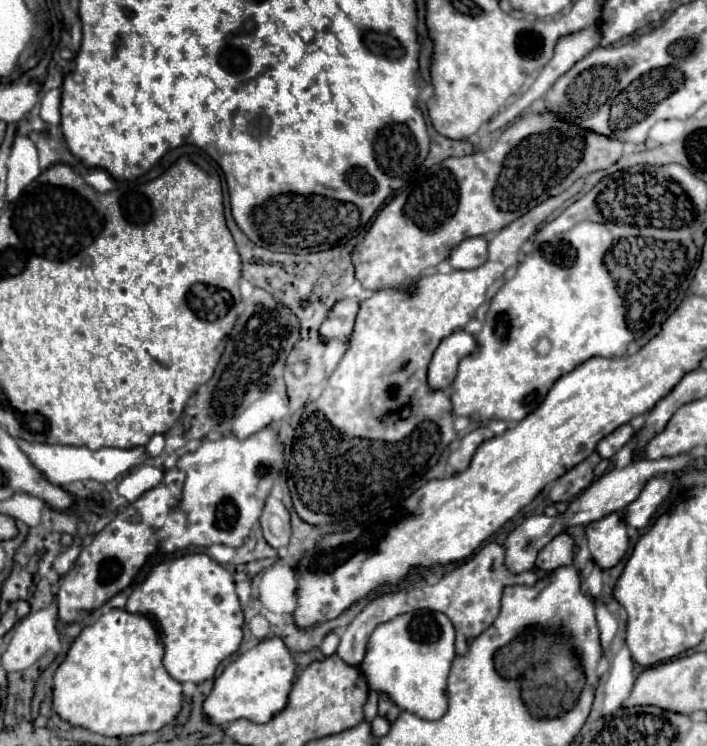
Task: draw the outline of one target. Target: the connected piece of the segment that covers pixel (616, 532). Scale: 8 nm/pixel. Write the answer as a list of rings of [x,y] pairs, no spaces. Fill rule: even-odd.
[[[618,512],[586,526],[586,540],[592,560],[602,568],[616,566],[628,550],[626,524]]]

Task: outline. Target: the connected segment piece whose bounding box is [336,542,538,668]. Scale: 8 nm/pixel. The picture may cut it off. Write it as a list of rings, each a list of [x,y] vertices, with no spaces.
[[[490,542],[478,554],[474,554],[470,560],[460,564],[456,570],[444,574],[444,578],[440,578],[436,584],[428,584],[428,582],[420,580],[418,584],[414,584],[406,590],[398,590],[394,594],[384,594],[380,598],[370,600],[368,606],[352,620],[352,624],[342,634],[336,654],[348,666],[358,668],[362,664],[362,658],[366,652],[366,642],[376,626],[396,618],[398,614],[406,614],[406,612],[414,612],[414,610],[434,610],[434,612],[446,614],[452,620],[454,630],[456,630],[456,654],[462,656],[468,650],[468,644],[466,644],[468,638],[474,638],[480,632],[484,632],[498,616],[502,590],[506,586],[516,586],[516,584],[534,586],[536,580],[538,580],[538,576],[532,570],[522,572],[522,574],[510,574],[504,566],[504,546]]]

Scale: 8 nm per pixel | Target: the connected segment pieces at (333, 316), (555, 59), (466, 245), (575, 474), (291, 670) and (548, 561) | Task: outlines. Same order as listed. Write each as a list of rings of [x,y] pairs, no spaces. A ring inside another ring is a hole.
[[[346,298],[346,300],[338,302],[330,310],[328,318],[324,320],[324,324],[320,328],[320,334],[326,336],[328,340],[342,338],[342,336],[350,334],[352,328],[354,328],[354,322],[356,322],[358,306],[360,306],[360,300],[356,300],[356,298]]]
[[[586,28],[578,30],[578,34],[568,34],[566,38],[560,38],[554,48],[552,60],[544,66],[540,72],[536,84],[528,92],[528,106],[538,100],[564,72],[568,72],[578,60],[582,60],[586,54],[590,54],[602,40],[602,32],[598,28]]]
[[[482,236],[466,238],[458,246],[454,246],[454,250],[450,250],[448,262],[456,270],[478,268],[488,258],[488,250],[486,248],[488,248],[488,242]]]
[[[598,452],[590,454],[584,462],[580,462],[578,466],[574,466],[572,470],[568,470],[564,476],[560,476],[550,492],[548,492],[548,498],[552,502],[570,502],[574,496],[578,496],[582,490],[586,490],[590,484],[592,484],[592,478],[594,478],[594,466],[600,462],[600,456]]]
[[[268,638],[254,648],[240,654],[230,666],[214,680],[210,694],[202,702],[202,712],[208,722],[226,726],[234,720],[246,718],[250,722],[268,722],[274,714],[284,710],[288,694],[296,676],[296,666],[290,650],[280,638]]]
[[[566,532],[558,534],[548,546],[544,546],[540,550],[540,554],[536,558],[536,568],[552,572],[558,566],[572,564],[572,548],[574,548],[572,538]]]

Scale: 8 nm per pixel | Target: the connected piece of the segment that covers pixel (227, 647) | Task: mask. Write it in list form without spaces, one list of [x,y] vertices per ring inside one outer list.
[[[186,554],[174,560],[164,560],[148,572],[142,584],[138,584],[126,602],[128,612],[140,612],[144,616],[154,616],[160,632],[162,632],[162,643],[165,654],[163,665],[168,674],[178,682],[204,682],[214,678],[214,672],[218,664],[234,654],[242,644],[242,624],[244,614],[234,590],[234,578],[232,574],[208,558],[206,554]]]

